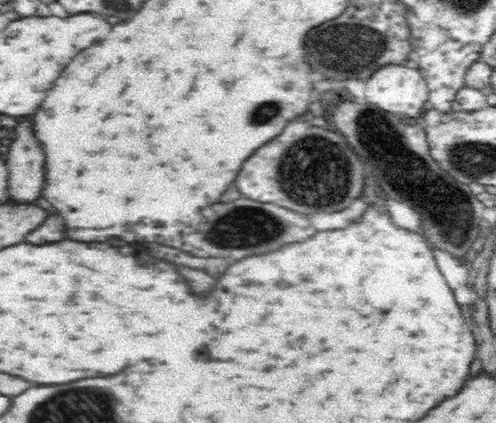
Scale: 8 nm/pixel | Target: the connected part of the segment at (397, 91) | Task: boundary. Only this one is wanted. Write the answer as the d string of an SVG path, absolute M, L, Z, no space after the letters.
M388 66L369 79L368 104L396 117L416 119L426 112L429 88L419 71L405 66Z

